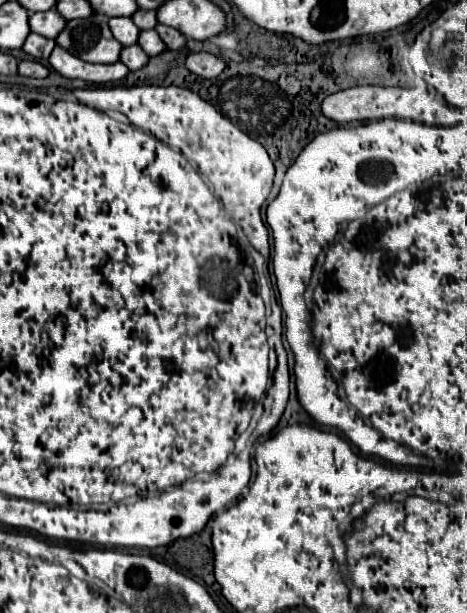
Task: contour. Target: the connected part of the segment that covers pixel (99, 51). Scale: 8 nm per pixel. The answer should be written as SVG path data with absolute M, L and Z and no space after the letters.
M107 17L73 19L55 39L69 53L89 63L117 63L123 45L109 33Z

